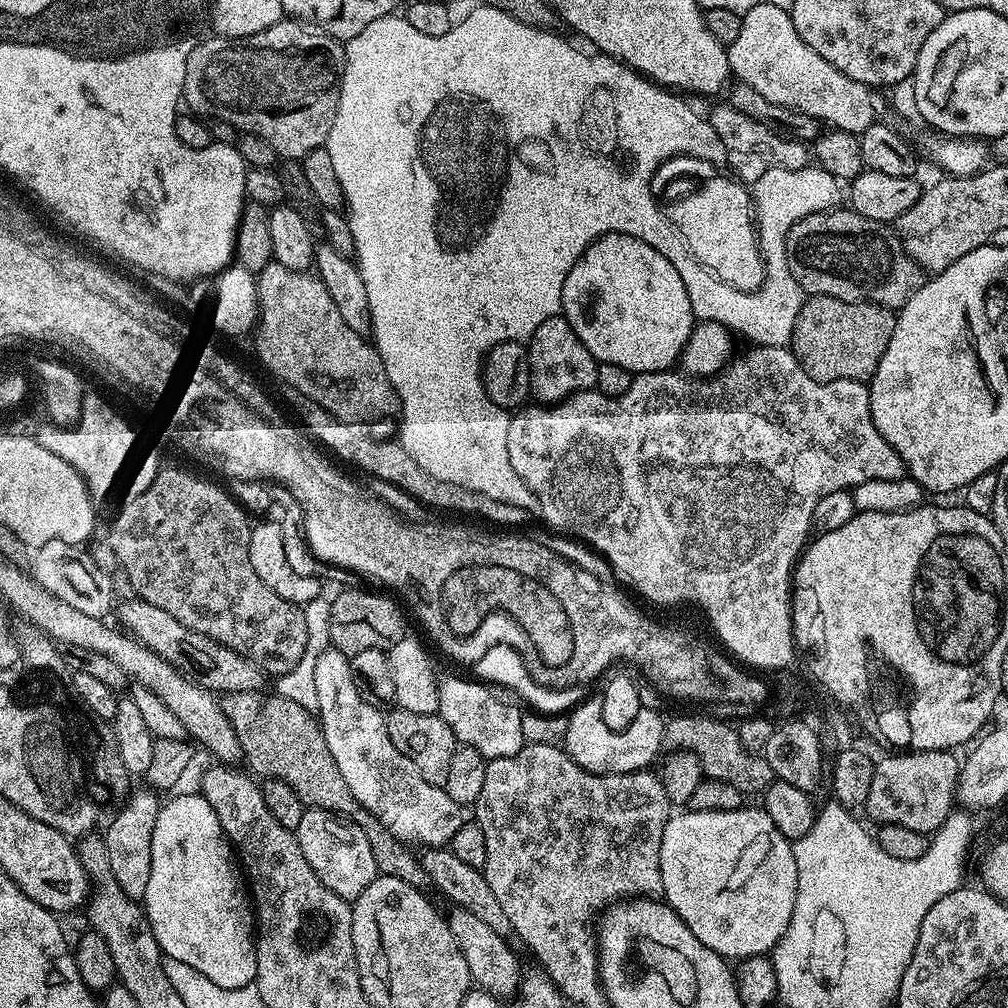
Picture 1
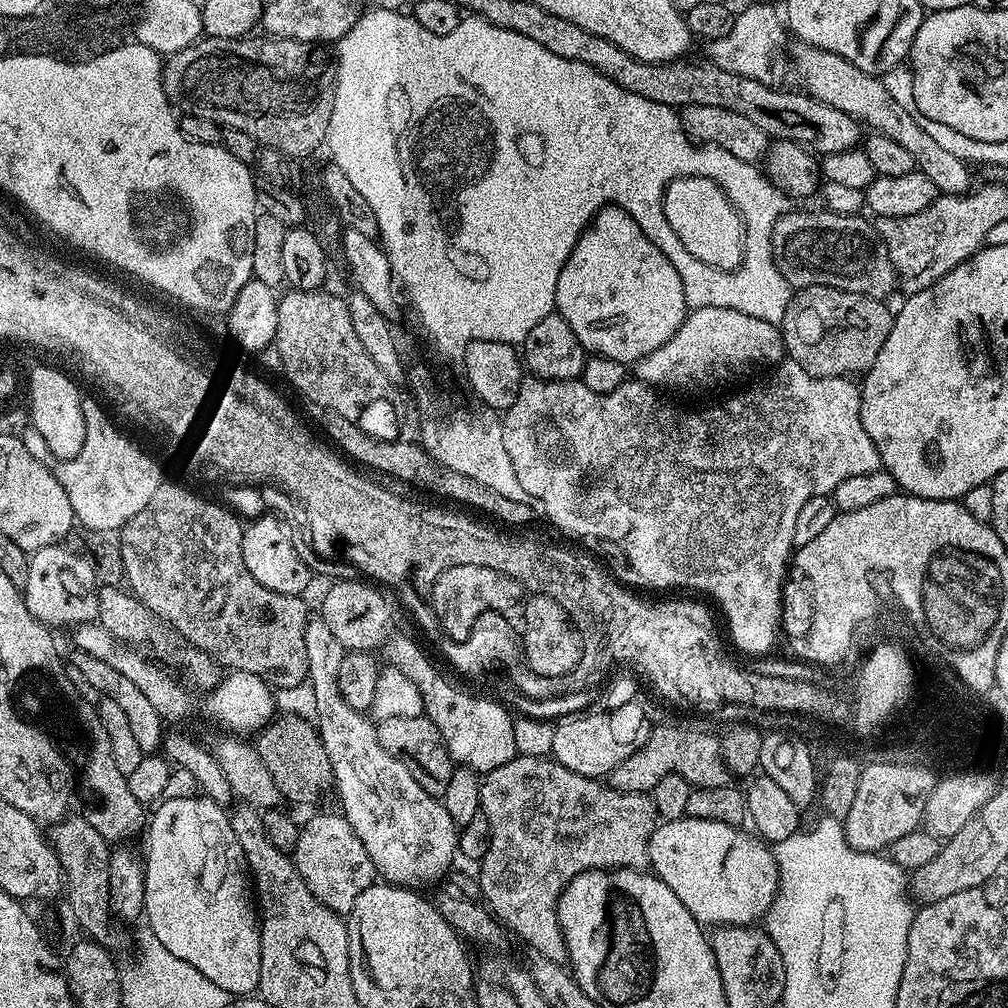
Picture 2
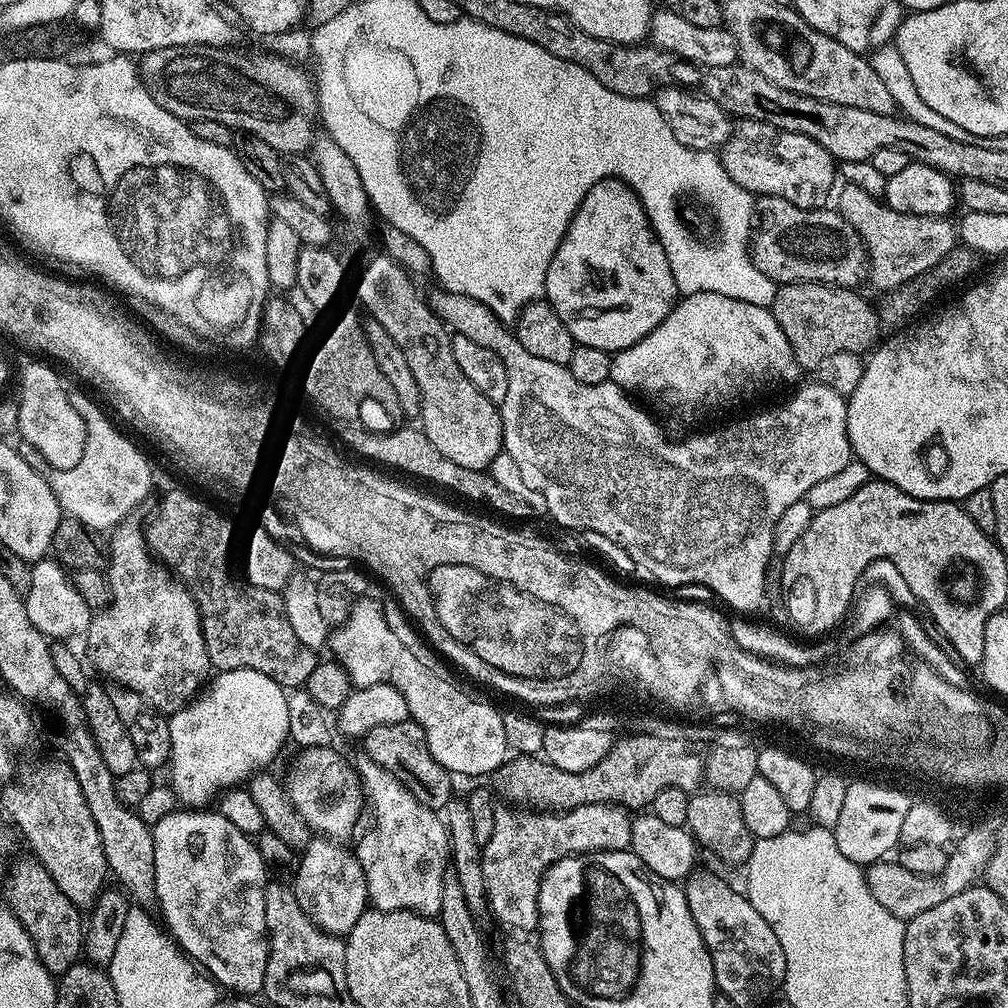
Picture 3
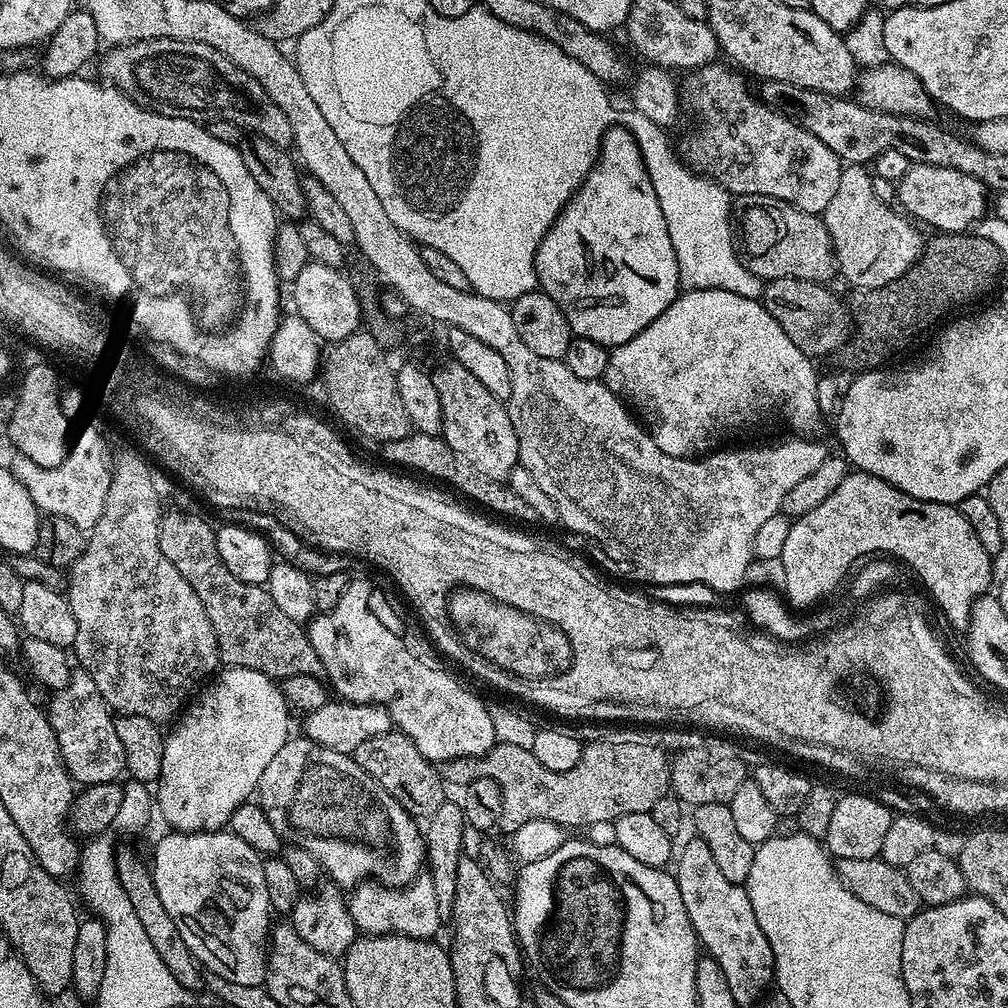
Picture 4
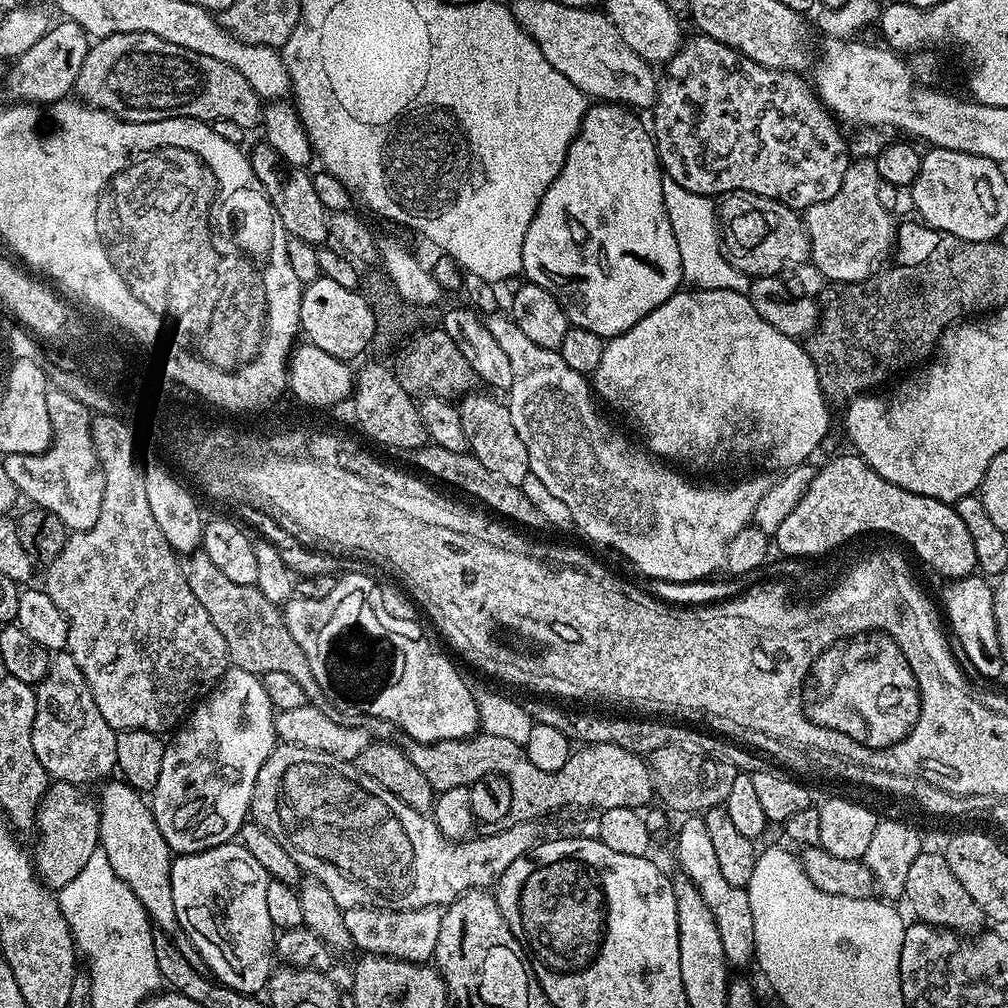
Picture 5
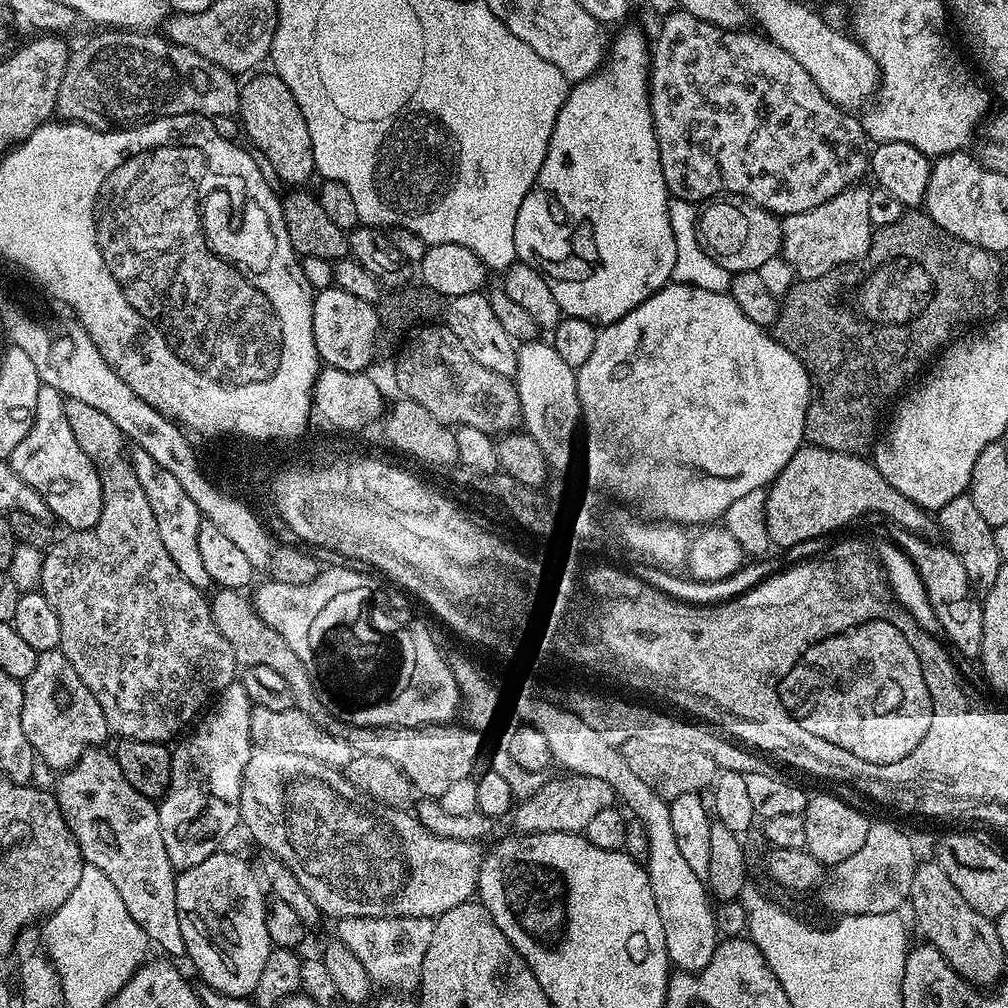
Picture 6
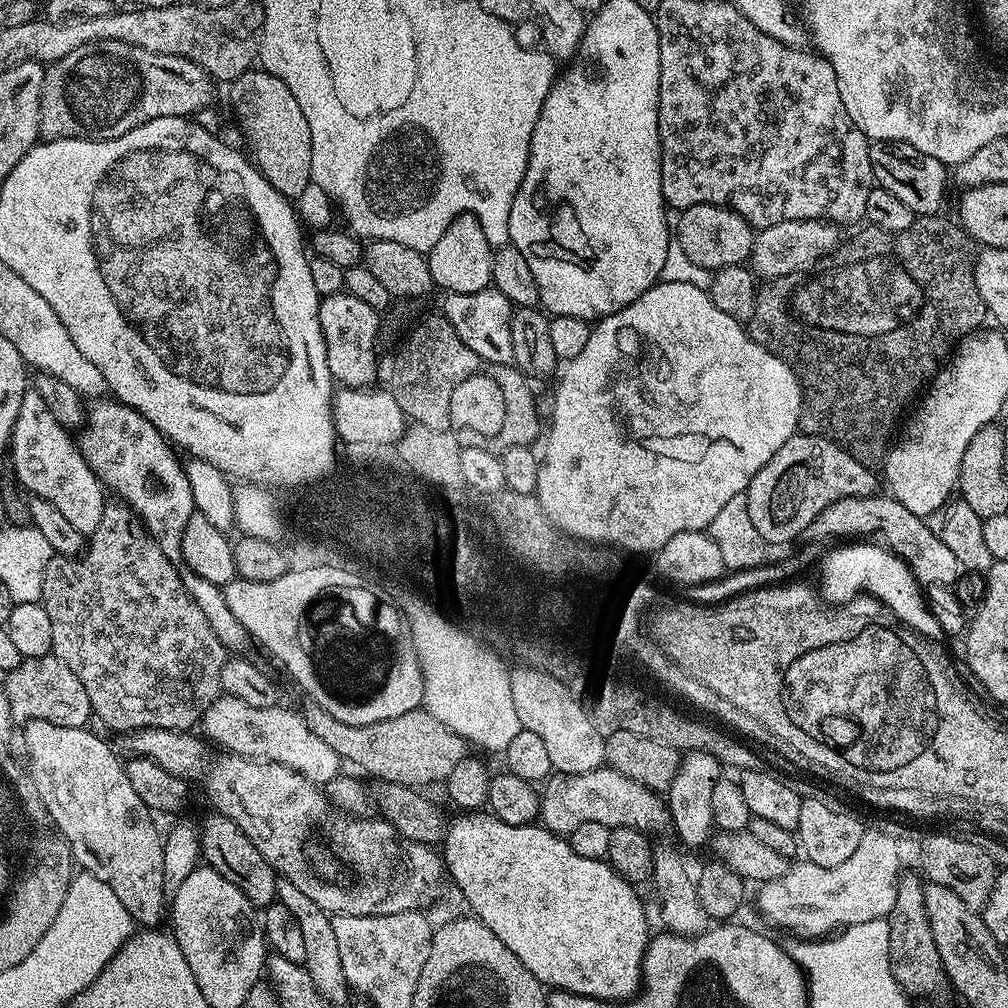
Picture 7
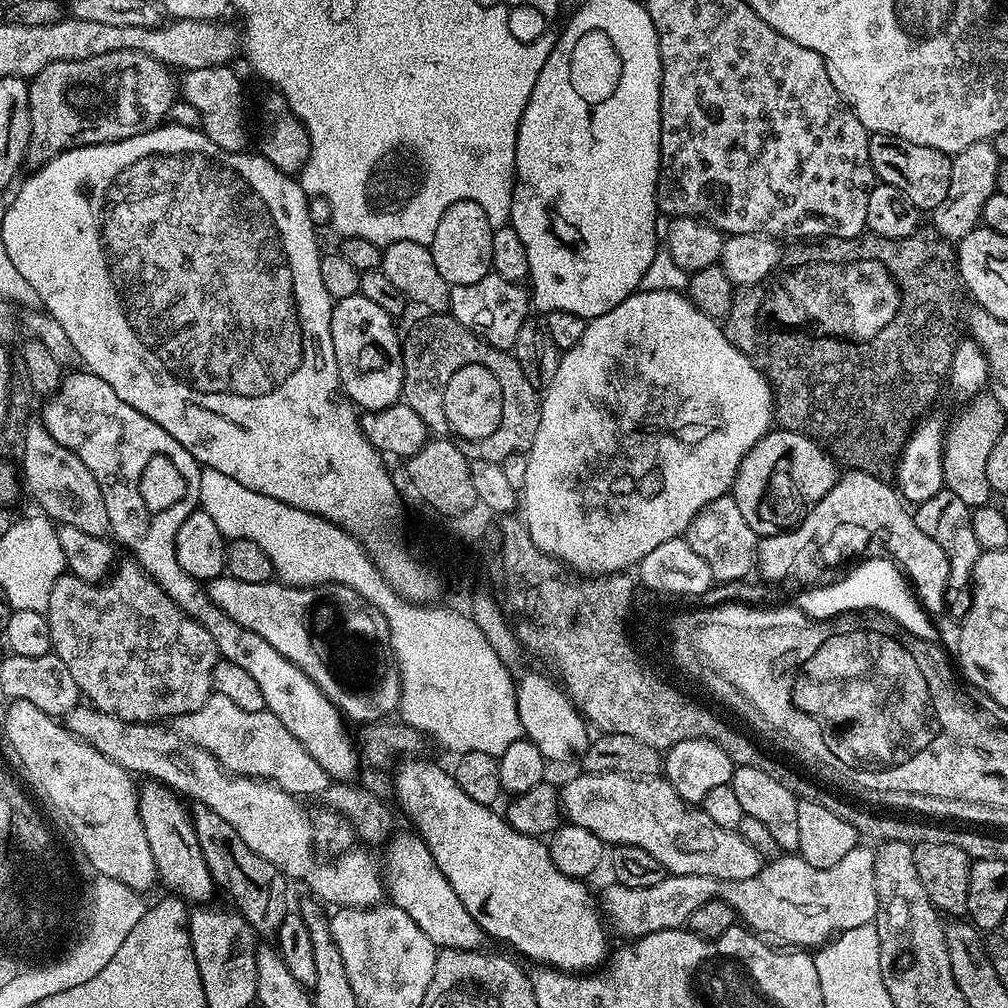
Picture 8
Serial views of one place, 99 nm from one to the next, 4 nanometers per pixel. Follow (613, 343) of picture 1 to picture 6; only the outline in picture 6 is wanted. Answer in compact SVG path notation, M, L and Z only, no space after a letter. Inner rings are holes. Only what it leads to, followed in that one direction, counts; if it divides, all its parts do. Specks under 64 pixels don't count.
M621 27L617 36L613 35L610 40L610 58L605 59L601 69L595 76L587 76L584 80L577 80L568 89L568 97L562 106L562 110L558 110L558 118L554 122L554 130L550 134L550 142L546 150L546 158L542 162L542 170L538 170L538 178L534 182L534 186L526 194L526 198L522 198L522 206L518 210L518 218L514 222L514 250L516 251L516 260L522 264L528 264L534 270L538 270L538 274L542 274L542 278L546 278L546 286L550 286L550 294L554 294L554 302L558 302L561 313L564 316L573 316L574 318L582 318L590 320L597 325L613 324L615 320L621 320L626 314L630 314L630 310L634 310L634 306L638 306L642 302L646 302L646 298L653 296L659 288L663 288L665 284L672 280L672 271L674 270L674 258L676 251L674 250L674 230L670 230L670 214L668 206L670 203L670 193L666 186L666 178L662 174L662 162L660 161L660 151L658 150L658 138L656 131L652 125L652 108L648 105L648 73L650 71L650 44L644 41L644 36L636 28Z

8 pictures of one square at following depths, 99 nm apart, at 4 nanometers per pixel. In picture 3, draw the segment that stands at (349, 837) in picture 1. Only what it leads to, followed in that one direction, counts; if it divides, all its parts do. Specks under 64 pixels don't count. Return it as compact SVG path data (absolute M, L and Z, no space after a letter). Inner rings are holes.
M325 837L309 839L299 855L290 887L298 906L302 906L310 922L331 936L347 937L348 932L354 930L354 922L362 918L370 904L364 871L356 856L349 849L344 849L341 843Z

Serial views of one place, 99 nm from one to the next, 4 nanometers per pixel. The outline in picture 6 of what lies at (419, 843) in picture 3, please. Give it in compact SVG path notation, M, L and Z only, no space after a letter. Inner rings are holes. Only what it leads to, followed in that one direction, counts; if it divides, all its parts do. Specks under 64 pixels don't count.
M341 916L335 921L335 935L346 946L350 946L358 962L366 966L366 974L370 974L373 985L384 987L384 990L395 990L400 994L408 994L419 989L422 974L422 958L426 958L426 950L430 950L430 934L433 921L427 916L387 916L386 918L370 918L369 916Z

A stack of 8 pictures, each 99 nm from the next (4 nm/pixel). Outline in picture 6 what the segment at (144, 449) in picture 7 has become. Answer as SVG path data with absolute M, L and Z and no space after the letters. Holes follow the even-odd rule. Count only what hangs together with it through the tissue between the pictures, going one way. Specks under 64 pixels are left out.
M137 447L133 452L130 463L144 491L146 502L154 512L154 522L158 524L158 534L162 538L162 546L166 546L166 554L170 554L174 566L182 570L182 574L192 585L201 590L211 589L212 579L210 574L206 574L206 568L202 566L202 560L198 555L198 530L202 523L198 506L194 506L187 497L186 490L178 486L178 478L174 478L170 470L162 470L162 466L158 466L158 462L154 462L154 458L146 454L146 450Z

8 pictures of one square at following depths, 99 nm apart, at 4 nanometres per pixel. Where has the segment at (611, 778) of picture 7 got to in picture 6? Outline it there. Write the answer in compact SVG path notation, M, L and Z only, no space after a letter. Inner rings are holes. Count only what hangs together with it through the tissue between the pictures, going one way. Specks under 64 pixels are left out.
M561 775L561 780L545 779L539 790L519 805L515 813L516 824L519 831L524 834L546 834L547 832L579 832L583 833L584 827L590 818L602 810L613 807L614 793L612 787L602 778L589 776Z

